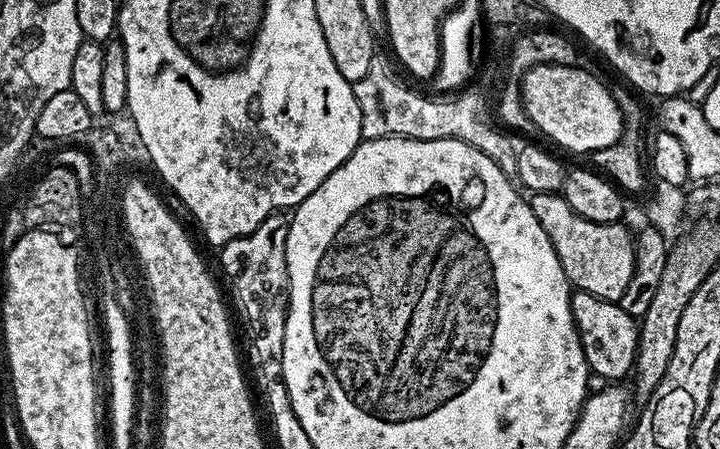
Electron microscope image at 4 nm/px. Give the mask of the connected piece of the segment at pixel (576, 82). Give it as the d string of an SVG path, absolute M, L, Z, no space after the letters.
M533 63L519 85L524 109L533 125L537 124L550 139L572 152L591 154L618 142L624 133L622 104L592 72L568 64Z

